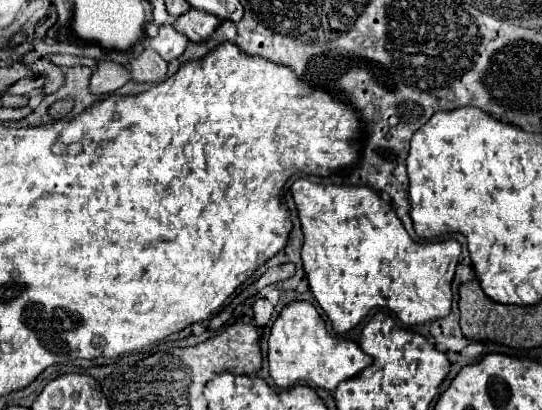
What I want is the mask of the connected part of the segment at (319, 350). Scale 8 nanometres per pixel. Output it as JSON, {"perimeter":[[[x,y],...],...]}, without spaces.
{"perimeter":[[[294,300],[272,324],[268,338],[268,362],[278,388],[290,388],[306,382],[332,392],[342,380],[360,374],[368,364],[372,364],[372,356],[368,356],[356,342],[332,336],[310,302]]]}

